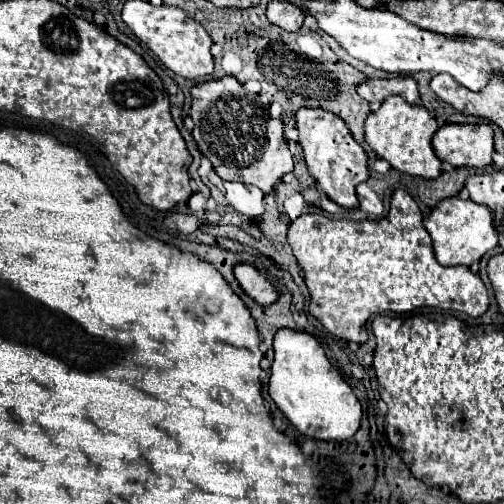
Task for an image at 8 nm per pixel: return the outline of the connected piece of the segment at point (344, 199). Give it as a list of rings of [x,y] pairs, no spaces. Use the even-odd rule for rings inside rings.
[[[299,108],[295,114],[297,130],[299,130],[299,144],[303,146],[305,162],[309,168],[309,174],[315,178],[317,186],[339,206],[343,208],[357,208],[357,194],[355,186],[359,182],[365,182],[369,176],[367,168],[367,154],[365,150],[353,140],[351,132],[347,130],[345,122],[325,110],[309,110]]]

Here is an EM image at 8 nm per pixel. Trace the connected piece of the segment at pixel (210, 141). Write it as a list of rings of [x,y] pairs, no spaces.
[[[233,76],[195,84],[191,96],[193,106],[189,116],[195,122],[193,138],[223,180],[253,184],[269,194],[275,182],[293,170],[293,156],[283,138],[283,122],[269,116],[269,104],[263,104],[259,96],[247,96]]]

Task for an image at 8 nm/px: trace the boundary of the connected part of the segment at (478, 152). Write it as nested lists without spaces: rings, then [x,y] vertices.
[[[445,124],[433,136],[433,150],[439,160],[449,162],[453,168],[487,168],[493,156],[493,130],[489,124]]]

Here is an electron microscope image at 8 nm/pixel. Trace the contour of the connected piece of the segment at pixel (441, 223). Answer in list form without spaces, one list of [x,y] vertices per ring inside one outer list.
[[[459,196],[441,200],[431,214],[423,220],[423,226],[433,238],[435,258],[443,266],[457,266],[481,260],[481,256],[497,246],[497,230],[493,226],[493,214],[489,208],[475,204],[473,200],[461,200]]]

